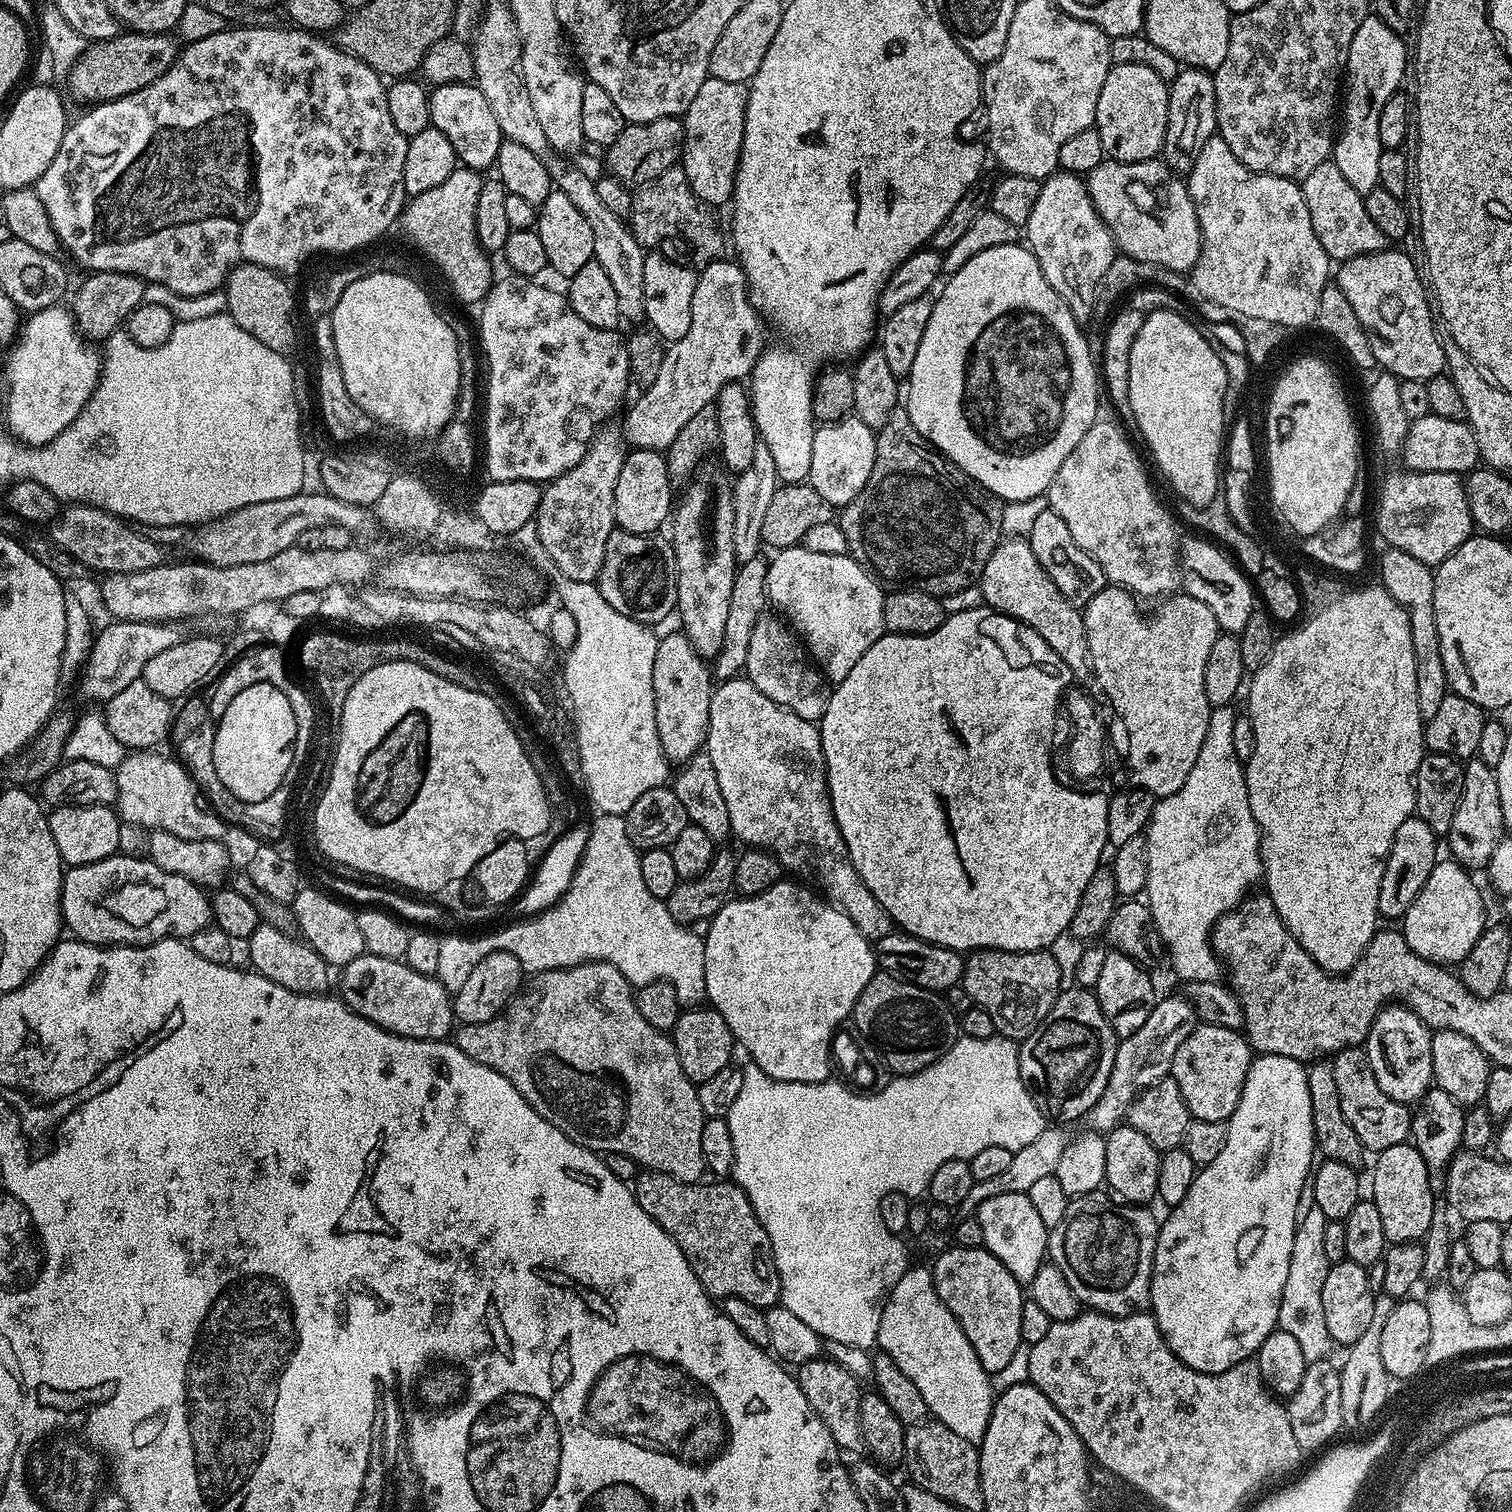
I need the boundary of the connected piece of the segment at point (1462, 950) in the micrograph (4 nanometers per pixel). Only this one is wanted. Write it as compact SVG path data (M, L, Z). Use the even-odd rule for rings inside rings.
M1437 859L1434 870L1430 870L1430 878L1426 878L1426 886L1422 886L1418 898L1410 902L1402 918L1402 935L1414 954L1432 964L1456 966L1466 958L1466 954L1470 954L1474 942L1478 942L1486 927L1486 921L1481 889L1472 880L1469 869L1448 860Z

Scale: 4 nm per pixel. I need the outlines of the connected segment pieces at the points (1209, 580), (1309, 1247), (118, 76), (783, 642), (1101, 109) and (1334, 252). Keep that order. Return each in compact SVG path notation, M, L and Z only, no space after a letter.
M1188 540L1185 544L1183 541L1179 545L1178 559L1182 588L1187 595L1206 602L1206 606L1214 610L1214 618L1221 633L1238 634L1246 626L1246 618L1250 618L1254 607L1254 585L1237 567L1233 557L1217 548L1208 540Z
M1308 1206L1298 1218L1294 1234L1294 1250L1290 1250L1290 1271L1286 1273L1286 1286L1278 1310L1279 1331L1290 1334L1298 1342L1308 1361L1322 1360L1334 1348L1330 1330L1326 1330L1326 1313L1322 1310L1322 1282L1326 1282L1329 1262L1326 1258L1326 1226L1330 1221L1314 1206Z
M128 30L118 34L113 40L89 43L68 72L66 83L72 87L73 94L78 99L85 100L85 105L88 106L134 94L150 86L150 82L154 82L159 76L166 74L166 70L170 70L178 55L177 41L172 41L172 38L168 34Z
M762 615L751 631L750 648L745 662L746 678L754 686L758 686L758 690L762 690L766 698L778 702L783 708L789 708L791 712L798 714L798 718L819 721L830 695L824 673L810 659L805 645L791 627L783 619L772 616Z
M1113 64L1106 74L1106 82L1102 82L1102 94L1098 94L1098 110L1095 127L1098 138L1102 138L1104 155L1109 160L1117 160L1123 164L1157 159L1164 151L1166 126L1168 125L1168 90L1169 85L1150 66L1141 64Z
M1331 162L1310 170L1310 174L1302 182L1306 210L1310 210L1310 226L1314 226L1314 234L1318 234L1318 242L1322 242L1322 250L1326 250L1329 261L1343 262L1361 256L1385 251L1390 241L1374 226L1370 214L1366 214L1364 197L1354 190L1346 178L1342 178L1342 170Z

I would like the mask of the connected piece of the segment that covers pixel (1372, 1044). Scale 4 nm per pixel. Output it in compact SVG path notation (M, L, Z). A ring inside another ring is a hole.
M1399 1002L1389 1003L1376 1013L1374 1022L1368 1031L1368 1039L1362 1047L1368 1056L1370 1070L1374 1070L1374 1078L1378 1078L1378 1086L1390 1094L1394 1102L1415 1105L1429 1088L1433 1087L1432 1045L1433 1029L1428 1028L1410 1009Z

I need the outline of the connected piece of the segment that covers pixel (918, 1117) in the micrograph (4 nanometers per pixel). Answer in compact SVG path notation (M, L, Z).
M999 1034L985 1040L961 1035L953 1048L945 1056L926 1066L926 1070L909 1076L897 1075L889 1079L888 1085L881 1092L867 1094L861 1094L843 1083L835 1084L835 1079L832 1078L817 1084L782 1082L770 1078L759 1066L751 1062L745 1063L743 1070L742 1091L738 1093L738 1098L734 1098L734 1106L730 1106L726 1117L730 1126L730 1139L734 1141L732 1176L734 1183L750 1198L750 1206L754 1206L754 1214L758 1214L758 1222L762 1222L770 1238L780 1279L780 1304L786 1310L790 1310L790 1314L806 1322L806 1326L810 1326L810 1330L814 1330L814 1334L818 1334L821 1341L838 1342L867 1350L875 1349L878 1322L882 1318L884 1302L888 1299L890 1290L894 1290L898 1278L902 1278L902 1274L910 1267L908 1252L900 1241L903 1239L897 1233L886 1230L886 1222L882 1222L880 1213L882 1198L886 1198L886 1194L891 1192L927 1193L930 1178L934 1178L934 1173L938 1171L938 1166L942 1166L942 1162L969 1161L974 1154L979 1154L986 1146L1006 1146L1006 1150L1017 1152L1022 1150L1022 1146L1030 1146L1030 1142L1034 1142L1034 1138L1038 1138L1038 1134L1042 1134L1042 1130L1046 1127L1044 1113L1034 1102L1034 1098L1028 1095L1026 1086L1020 1083L1020 1054L1017 1041L1007 1040L1005 1036Z

